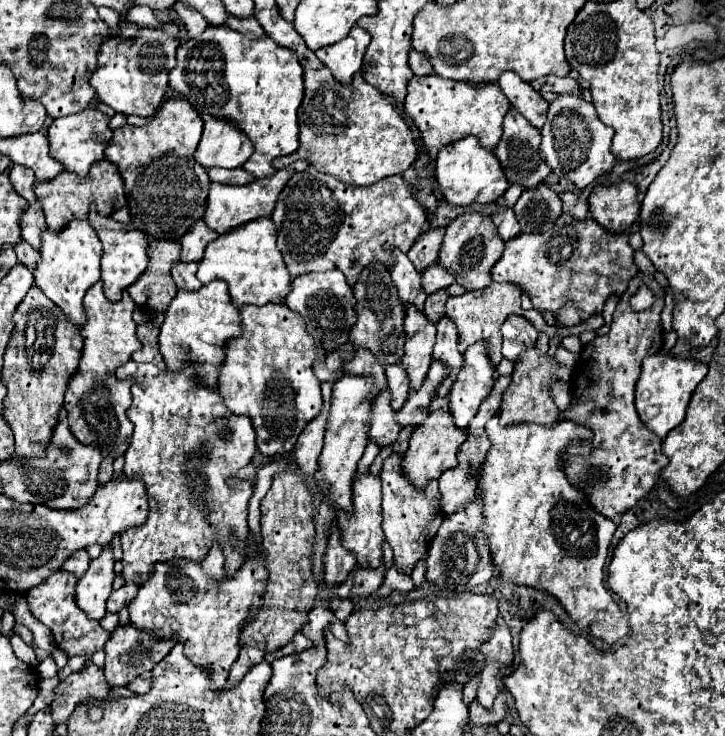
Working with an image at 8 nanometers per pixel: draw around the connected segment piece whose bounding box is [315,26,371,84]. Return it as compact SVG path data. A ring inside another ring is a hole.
M355 26L347 38L343 38L337 44L319 48L315 54L333 72L337 82L351 84L353 74L361 70L363 56L369 42L371 42L371 36L363 28Z

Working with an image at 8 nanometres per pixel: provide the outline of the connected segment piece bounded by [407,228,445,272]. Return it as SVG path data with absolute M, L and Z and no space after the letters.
M437 228L437 230L427 230L417 238L415 246L407 254L417 272L423 272L437 262L437 252L443 242L443 234L445 234L445 230Z

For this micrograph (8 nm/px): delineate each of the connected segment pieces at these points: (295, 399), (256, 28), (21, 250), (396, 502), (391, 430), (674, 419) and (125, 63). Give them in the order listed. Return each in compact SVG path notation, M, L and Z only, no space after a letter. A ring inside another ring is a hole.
M243 306L241 318L243 336L227 344L219 394L233 414L251 418L257 448L265 458L285 456L293 450L303 428L323 408L321 384L313 374L313 364L321 362L325 354L315 350L303 318L287 306Z
M229 16L227 18L227 26L237 30L237 32L241 32L241 34L245 34L251 40L257 40L257 38L265 36L263 28L259 26L259 22L255 18L235 18L235 16Z
M25 240L15 246L15 254L17 254L19 264L23 262L29 270L35 270L35 268L37 268L37 264L39 264L39 254L37 254Z
M389 456L381 470L383 482L383 532L387 542L393 548L395 566L403 574L411 574L415 564L427 554L433 536L437 534L441 522L445 520L445 512L439 504L439 488L437 480L431 480L429 486L417 490L401 472L401 456Z
M385 390L383 394L377 396L373 404L367 438L369 442L375 442L379 448L383 448L383 446L391 446L397 440L399 430L401 426L395 422L395 412L391 408L391 394L389 390Z
M665 354L647 356L643 360L641 376L637 380L637 390L635 390L635 406L645 426L659 438L665 438L669 430L679 426L685 418L685 410L693 390L705 378L705 374L707 374L707 364L697 360L679 360L675 356L665 356Z
M141 28L141 34L133 40L121 40L117 36L111 36L107 42L103 42L103 48L99 50L99 64L97 70L91 76L91 86L97 90L97 98L111 106L119 114L135 114L149 118L157 112L157 108L163 102L163 96L169 86L169 70L175 66L175 52L179 46L179 38L155 30L155 28Z

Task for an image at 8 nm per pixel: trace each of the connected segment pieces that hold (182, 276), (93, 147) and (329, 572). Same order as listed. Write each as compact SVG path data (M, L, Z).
M177 262L171 270L177 290L199 290L203 284L197 280L197 264L195 262Z
M87 108L79 114L71 114L71 116L63 116L53 120L53 124L49 126L49 144L51 144L51 156L55 160L59 160L69 172L75 172L77 176L87 176L91 164L95 164L97 160L105 158L105 148L109 146L111 138L113 138L113 130L109 128L109 116Z
M333 528L333 534L331 534L329 544L327 544L327 552L323 556L325 584L329 588L341 586L347 580L349 572L355 568L355 564L357 564L355 556L341 546L341 534L337 528Z

